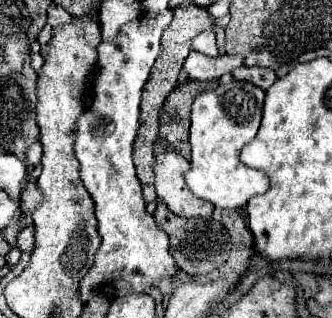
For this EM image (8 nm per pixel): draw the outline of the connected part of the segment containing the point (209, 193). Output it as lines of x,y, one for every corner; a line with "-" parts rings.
231,81
215,91
199,93
191,107
191,161
185,173
187,187
201,199
221,209
241,209
251,197
263,195
269,187
265,173
245,167
239,161
241,149
255,139
265,93
249,81

